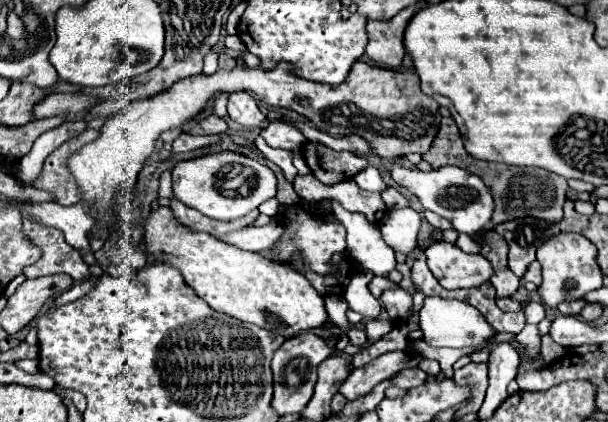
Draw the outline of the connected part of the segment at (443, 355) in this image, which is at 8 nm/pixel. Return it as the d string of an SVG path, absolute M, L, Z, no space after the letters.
M420 339L414 347L424 359L436 360L445 373L445 378L453 378L452 365L462 356L478 351L476 348L432 348Z

